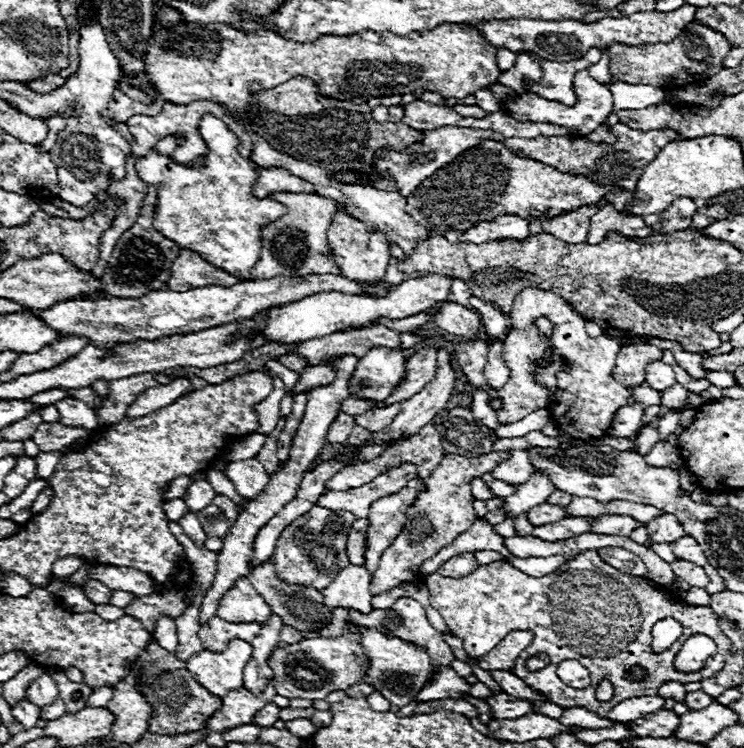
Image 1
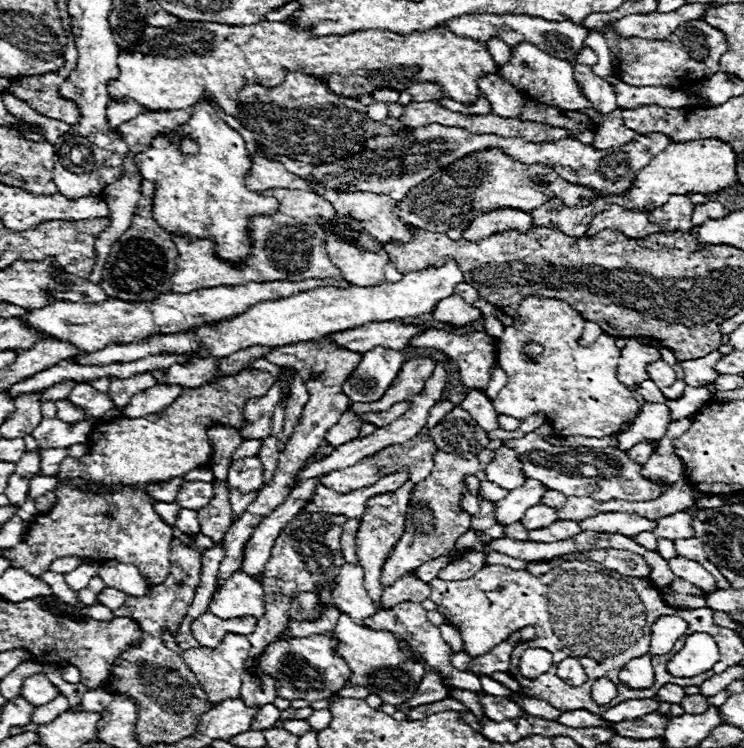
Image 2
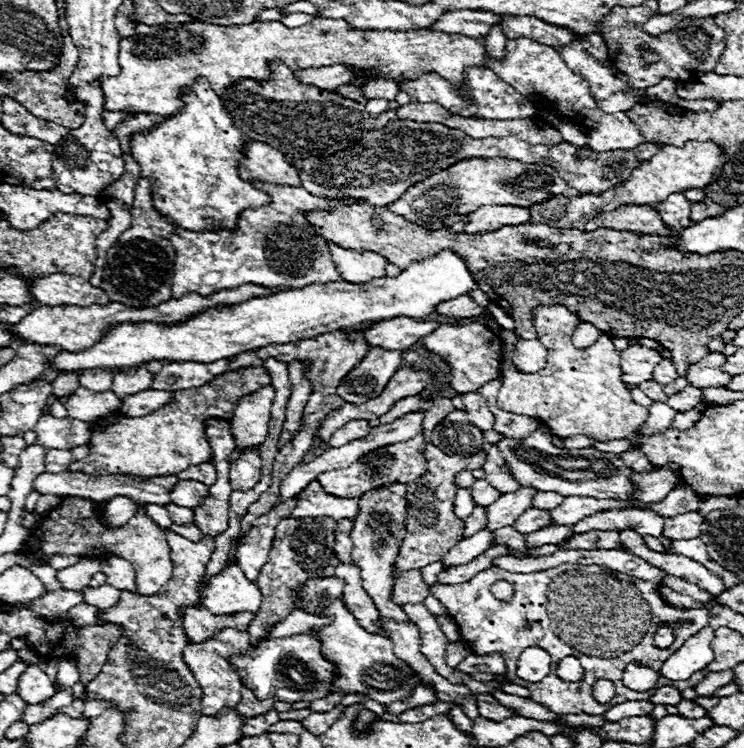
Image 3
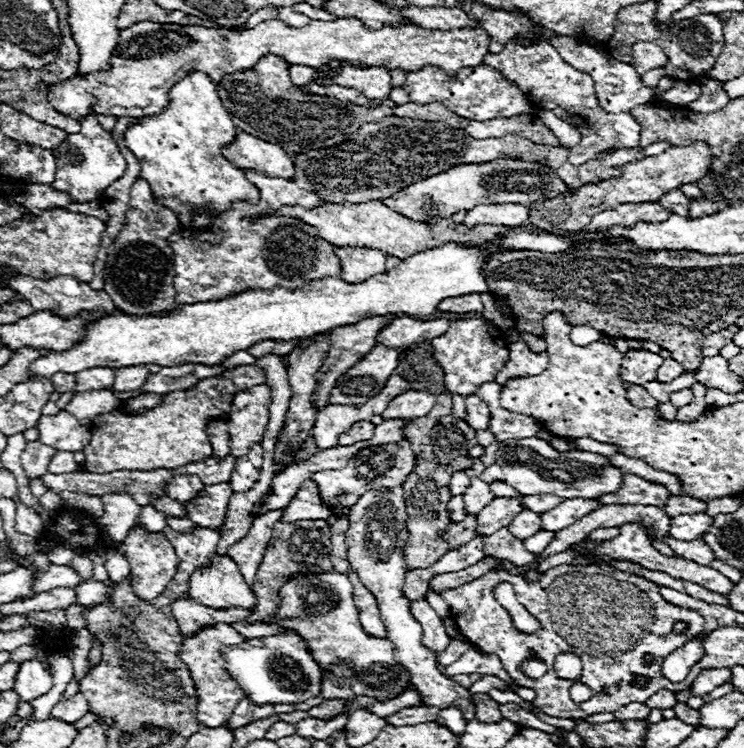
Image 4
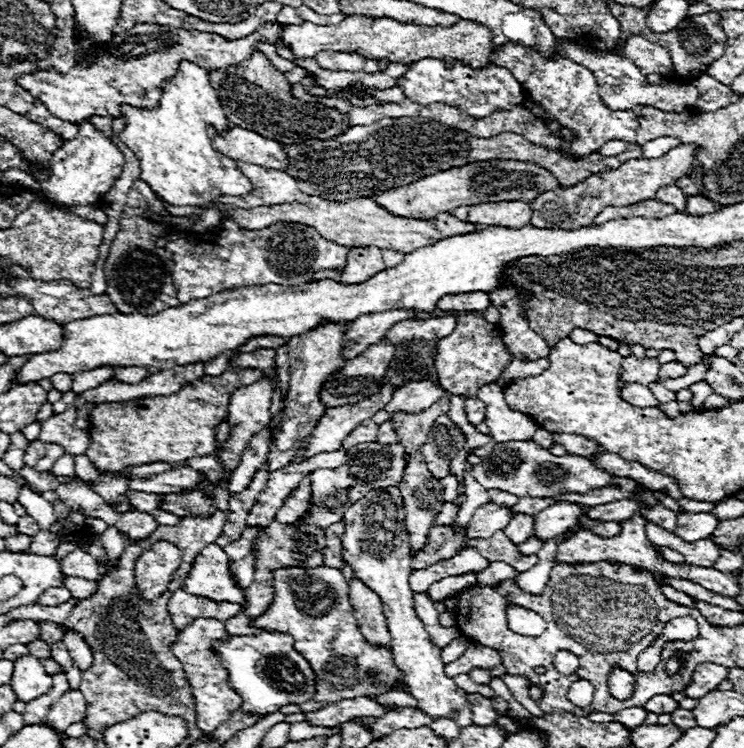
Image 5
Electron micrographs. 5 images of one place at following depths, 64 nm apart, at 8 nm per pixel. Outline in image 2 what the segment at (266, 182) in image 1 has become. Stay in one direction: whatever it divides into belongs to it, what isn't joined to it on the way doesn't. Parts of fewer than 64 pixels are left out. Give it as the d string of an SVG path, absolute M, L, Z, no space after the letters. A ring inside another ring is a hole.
M254 154L250 176L246 178L246 186L252 192L262 194L270 188L288 188L288 190L310 190L308 182L290 174L280 162L262 158L260 154Z

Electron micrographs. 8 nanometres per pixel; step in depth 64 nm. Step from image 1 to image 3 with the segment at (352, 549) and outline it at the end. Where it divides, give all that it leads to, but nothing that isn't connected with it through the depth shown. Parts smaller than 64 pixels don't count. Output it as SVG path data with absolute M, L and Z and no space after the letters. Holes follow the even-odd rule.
M340 532L336 536L336 556L342 564L352 564L352 540L348 534Z

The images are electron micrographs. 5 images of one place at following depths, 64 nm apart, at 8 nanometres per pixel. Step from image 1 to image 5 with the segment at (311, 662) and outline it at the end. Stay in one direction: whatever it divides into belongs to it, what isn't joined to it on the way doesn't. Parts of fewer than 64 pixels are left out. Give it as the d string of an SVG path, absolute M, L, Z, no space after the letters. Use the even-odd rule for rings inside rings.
M262 632L258 636L234 636L230 642L214 642L214 650L248 712L270 714L286 704L302 704L316 694L316 674L308 660L294 650L290 634Z

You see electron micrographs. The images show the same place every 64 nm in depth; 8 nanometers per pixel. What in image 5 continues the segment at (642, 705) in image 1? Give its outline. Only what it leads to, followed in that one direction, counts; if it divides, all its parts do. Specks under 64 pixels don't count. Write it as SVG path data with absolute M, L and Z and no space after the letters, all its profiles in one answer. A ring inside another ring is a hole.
M632 706L632 708L624 708L624 710L616 712L616 714L614 714L614 720L620 722L620 724L624 724L624 726L636 728L636 726L642 726L642 724L644 724L646 714L648 714L648 712L646 712L642 706Z

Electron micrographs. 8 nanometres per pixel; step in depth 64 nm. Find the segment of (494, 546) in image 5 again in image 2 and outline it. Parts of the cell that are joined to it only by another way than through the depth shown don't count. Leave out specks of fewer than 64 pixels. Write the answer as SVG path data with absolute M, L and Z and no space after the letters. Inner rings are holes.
M516 522L516 524L510 524L506 526L506 538L516 538L516 540L527 540L528 539L528 530Z

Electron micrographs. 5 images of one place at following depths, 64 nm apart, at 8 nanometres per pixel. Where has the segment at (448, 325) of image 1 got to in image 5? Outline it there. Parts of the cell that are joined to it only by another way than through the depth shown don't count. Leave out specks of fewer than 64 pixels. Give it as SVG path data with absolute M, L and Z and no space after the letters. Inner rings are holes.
M468 292L468 294L448 294L440 298L440 310L458 310L458 312L474 312L486 310L490 306L490 298L486 292Z

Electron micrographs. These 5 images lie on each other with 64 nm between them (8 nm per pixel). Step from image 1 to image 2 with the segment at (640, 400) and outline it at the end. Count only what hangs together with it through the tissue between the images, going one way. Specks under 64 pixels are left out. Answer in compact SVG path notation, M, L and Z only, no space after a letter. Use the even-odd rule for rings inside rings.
M644 380L640 386L636 386L636 390L644 396L644 400L646 402L660 402L660 404L664 404L666 400L664 400L664 394L660 392L660 388L654 384L654 382L650 382L650 380Z

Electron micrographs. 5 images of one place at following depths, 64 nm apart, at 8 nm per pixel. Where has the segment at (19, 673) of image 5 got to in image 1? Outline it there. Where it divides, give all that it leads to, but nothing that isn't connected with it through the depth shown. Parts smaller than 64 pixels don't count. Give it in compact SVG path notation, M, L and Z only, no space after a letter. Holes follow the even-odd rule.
M42 674L28 686L26 700L36 706L48 706L58 698L58 686L50 674Z

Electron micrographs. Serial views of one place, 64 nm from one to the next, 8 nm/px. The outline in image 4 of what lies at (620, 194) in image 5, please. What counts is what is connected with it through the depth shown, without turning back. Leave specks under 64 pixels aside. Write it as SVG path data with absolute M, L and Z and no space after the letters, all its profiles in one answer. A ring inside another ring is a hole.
M694 142L690 146L670 146L666 152L658 156L648 156L636 164L624 166L624 172L616 180L606 180L598 186L588 184L576 190L574 194L548 194L540 202L532 202L528 206L530 210L530 222L536 224L538 228L556 232L556 230L566 230L566 232L576 232L584 230L592 216L596 216L600 210L616 208L620 204L640 204L640 202L658 202L668 190L680 188L682 184L696 184L700 182L712 168L712 154L710 146L704 142Z

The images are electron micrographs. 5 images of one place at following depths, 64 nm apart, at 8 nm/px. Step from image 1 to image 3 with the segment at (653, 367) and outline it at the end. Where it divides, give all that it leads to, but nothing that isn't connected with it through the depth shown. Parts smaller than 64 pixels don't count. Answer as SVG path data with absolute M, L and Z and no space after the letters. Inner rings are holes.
M662 360L660 364L654 366L652 380L660 382L660 386L666 386L666 384L674 382L676 378L678 378L678 372L676 372L676 368L674 368L674 364L670 360Z

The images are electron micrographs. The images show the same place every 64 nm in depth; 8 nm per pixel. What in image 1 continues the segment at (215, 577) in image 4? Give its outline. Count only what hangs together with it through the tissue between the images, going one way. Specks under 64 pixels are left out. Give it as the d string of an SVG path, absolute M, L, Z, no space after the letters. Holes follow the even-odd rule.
M240 578L232 590L228 590L228 596L222 598L218 612L222 620L226 622L258 622L264 624L270 618L268 604L260 598L260 594L250 586L246 578Z

